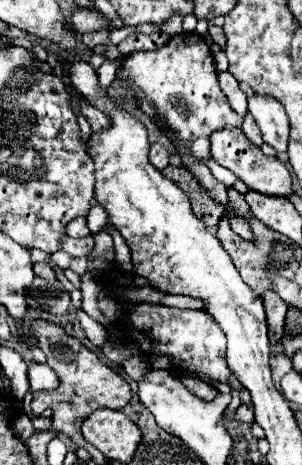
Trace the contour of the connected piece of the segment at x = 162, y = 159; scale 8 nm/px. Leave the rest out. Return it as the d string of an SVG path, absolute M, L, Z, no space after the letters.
M152 143L150 145L150 163L156 167L156 169L164 169L168 165L168 151L160 145L160 143Z

